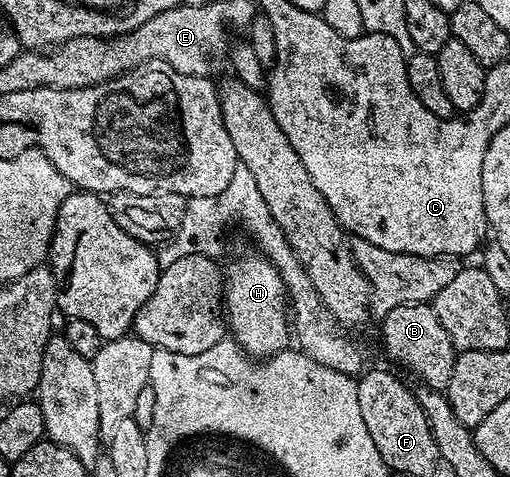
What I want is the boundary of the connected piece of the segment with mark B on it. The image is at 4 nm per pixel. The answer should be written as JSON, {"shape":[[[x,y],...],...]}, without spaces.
{"shape":[[[404,304],[395,306],[379,325],[385,352],[397,364],[418,376],[420,383],[443,390],[451,378],[455,349],[447,330],[439,322],[435,310],[429,304]]]}

